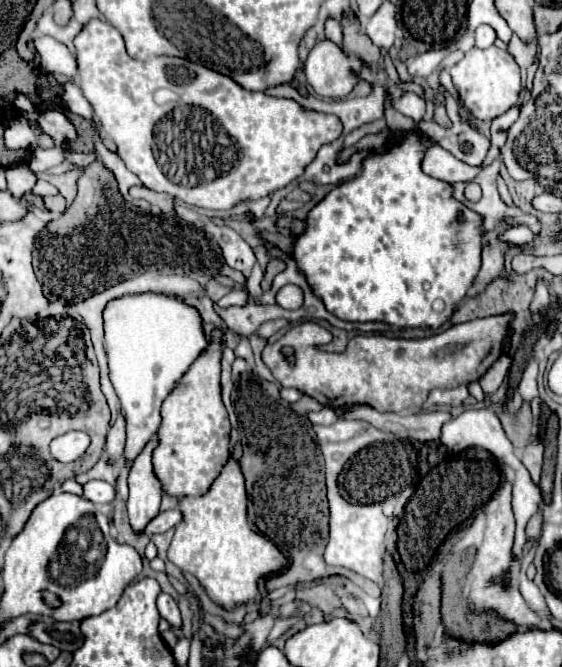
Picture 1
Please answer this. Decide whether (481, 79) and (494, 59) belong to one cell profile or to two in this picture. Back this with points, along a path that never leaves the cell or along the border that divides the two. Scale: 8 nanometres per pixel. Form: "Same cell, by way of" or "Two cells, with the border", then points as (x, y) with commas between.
Same cell, by way of (492, 71)

